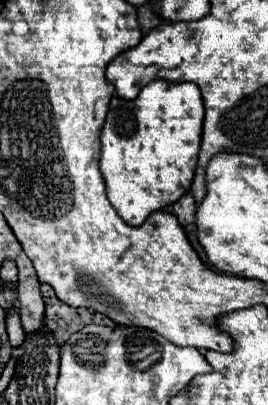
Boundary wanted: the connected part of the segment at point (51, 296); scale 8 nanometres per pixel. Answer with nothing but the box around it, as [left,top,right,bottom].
[41,284,115,344]

